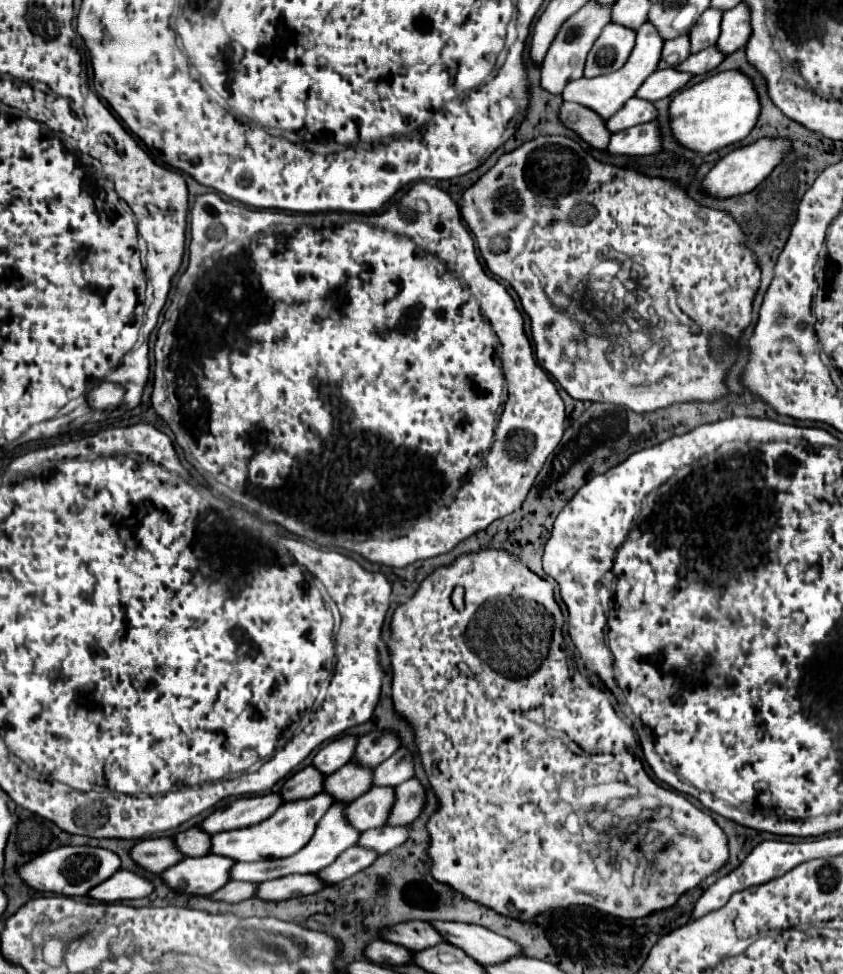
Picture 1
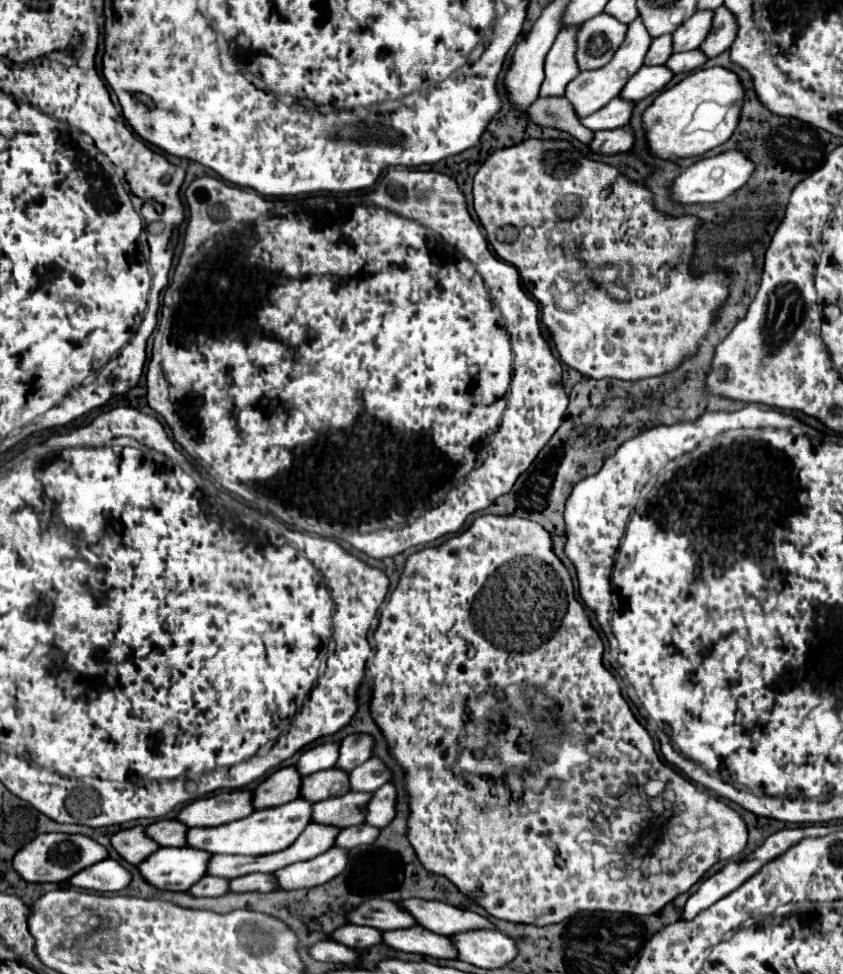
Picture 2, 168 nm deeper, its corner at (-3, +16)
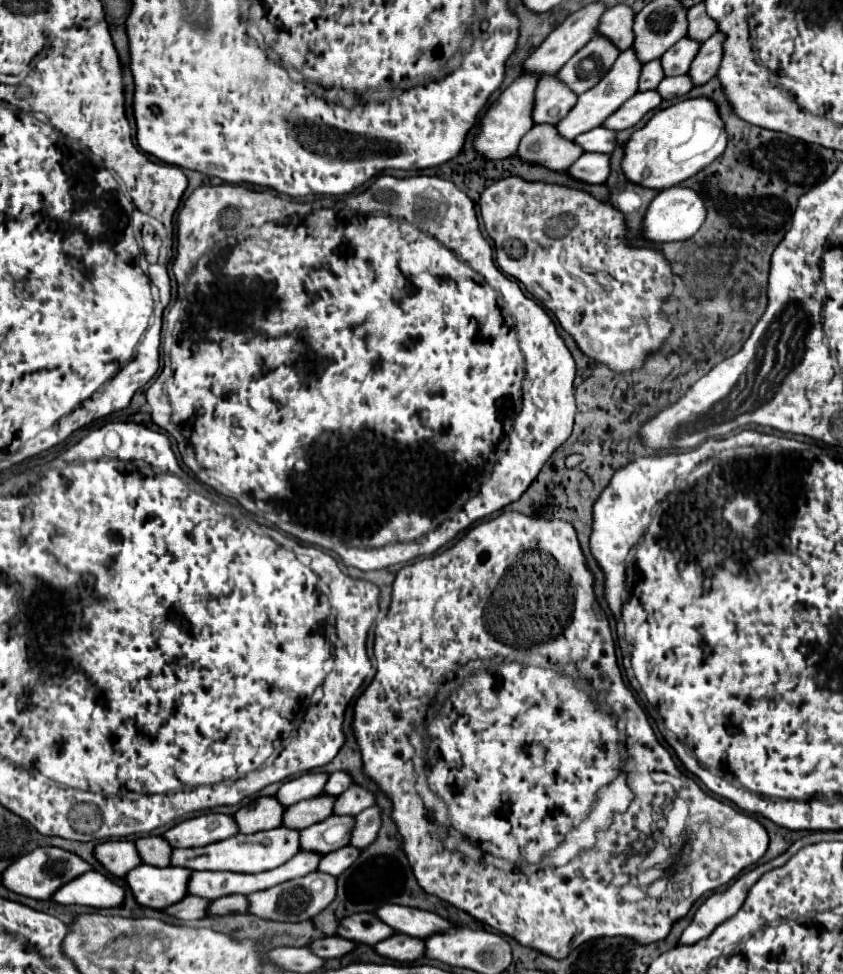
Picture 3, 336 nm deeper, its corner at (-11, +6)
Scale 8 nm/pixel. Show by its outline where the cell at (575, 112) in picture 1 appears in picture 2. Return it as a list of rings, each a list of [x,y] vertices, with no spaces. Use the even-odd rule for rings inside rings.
[[[566,96],[538,98],[528,108],[528,116],[532,122],[536,122],[540,126],[550,126],[550,128],[570,132],[574,138],[578,138],[584,144],[592,142],[594,132],[588,132],[588,128],[584,128],[582,120],[578,116],[574,116],[572,104],[568,104]]]

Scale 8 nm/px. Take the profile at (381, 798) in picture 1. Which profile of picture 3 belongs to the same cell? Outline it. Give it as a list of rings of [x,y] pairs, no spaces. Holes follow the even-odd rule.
[[[328,816],[326,820],[300,832],[300,850],[328,854],[348,844],[354,818],[348,816]]]

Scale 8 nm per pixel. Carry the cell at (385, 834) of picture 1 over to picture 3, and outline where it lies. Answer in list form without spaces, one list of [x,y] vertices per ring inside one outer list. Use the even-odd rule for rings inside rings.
[[[344,846],[340,850],[334,850],[332,854],[324,854],[320,858],[318,872],[340,876],[348,866],[352,866],[352,862],[358,858],[358,854],[360,854],[360,850],[356,850],[354,846]]]

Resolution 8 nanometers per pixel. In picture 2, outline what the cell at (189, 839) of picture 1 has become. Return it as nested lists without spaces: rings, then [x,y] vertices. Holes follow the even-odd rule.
[[[160,820],[146,828],[146,834],[154,838],[160,846],[186,846],[184,836],[188,834],[188,826],[180,820]]]

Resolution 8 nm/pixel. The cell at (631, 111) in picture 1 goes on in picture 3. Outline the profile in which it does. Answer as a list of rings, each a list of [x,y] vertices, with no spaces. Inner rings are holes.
[[[598,126],[596,130],[590,130],[588,134],[580,134],[580,138],[574,140],[584,152],[598,152],[598,154],[610,154],[616,144],[616,132],[604,130]]]

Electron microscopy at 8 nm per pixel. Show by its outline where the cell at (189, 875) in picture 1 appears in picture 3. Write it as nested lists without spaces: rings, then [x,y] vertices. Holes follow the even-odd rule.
[[[140,864],[126,874],[126,884],[140,906],[162,910],[186,896],[190,874],[192,870],[184,868],[154,868]]]

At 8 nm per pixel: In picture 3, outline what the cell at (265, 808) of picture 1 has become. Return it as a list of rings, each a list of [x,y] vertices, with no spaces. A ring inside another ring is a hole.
[[[202,814],[196,818],[188,818],[166,830],[164,840],[172,848],[188,848],[188,846],[206,846],[208,842],[220,842],[236,832],[238,828],[232,816]]]

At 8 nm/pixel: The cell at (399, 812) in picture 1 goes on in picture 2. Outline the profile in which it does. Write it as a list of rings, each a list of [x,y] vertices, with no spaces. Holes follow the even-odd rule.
[[[388,782],[374,792],[368,804],[366,824],[384,828],[384,824],[392,822],[392,816],[396,816],[396,786],[394,782]]]

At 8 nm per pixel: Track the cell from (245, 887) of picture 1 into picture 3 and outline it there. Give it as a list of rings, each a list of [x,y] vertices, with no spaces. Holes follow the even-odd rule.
[[[186,896],[182,902],[164,908],[164,912],[172,918],[188,922],[188,920],[196,920],[196,918],[206,916],[208,904],[210,904],[208,900],[202,900],[202,898],[196,898],[196,896]]]

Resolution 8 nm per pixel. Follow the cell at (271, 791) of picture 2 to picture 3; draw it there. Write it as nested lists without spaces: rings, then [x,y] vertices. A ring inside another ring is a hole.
[[[260,796],[254,802],[242,806],[234,818],[240,834],[254,834],[256,830],[272,830],[282,824],[284,806],[270,796]]]

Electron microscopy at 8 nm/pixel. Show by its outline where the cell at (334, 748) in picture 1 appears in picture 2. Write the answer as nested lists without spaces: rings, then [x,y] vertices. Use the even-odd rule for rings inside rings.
[[[324,742],[324,744],[312,746],[300,756],[296,768],[300,768],[302,776],[310,776],[318,770],[332,768],[340,756],[338,750],[340,750],[340,742]]]

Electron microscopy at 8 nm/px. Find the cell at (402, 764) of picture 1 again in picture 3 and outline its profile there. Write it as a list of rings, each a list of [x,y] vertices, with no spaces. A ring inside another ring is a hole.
[[[352,784],[344,794],[340,794],[334,802],[332,814],[336,816],[356,816],[358,812],[374,806],[374,794],[366,788]]]

